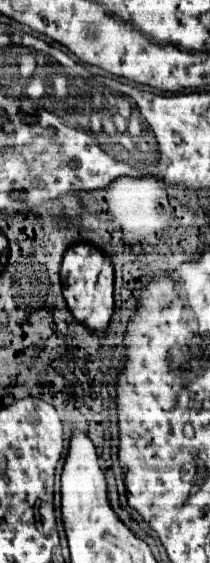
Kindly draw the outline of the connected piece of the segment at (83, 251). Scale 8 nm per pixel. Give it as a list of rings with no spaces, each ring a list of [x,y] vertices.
[[[89,244],[71,246],[63,258],[61,286],[65,302],[77,322],[81,322],[89,330],[105,332],[109,328],[115,310],[115,300],[113,300],[113,264],[107,256],[103,256],[97,248]]]

